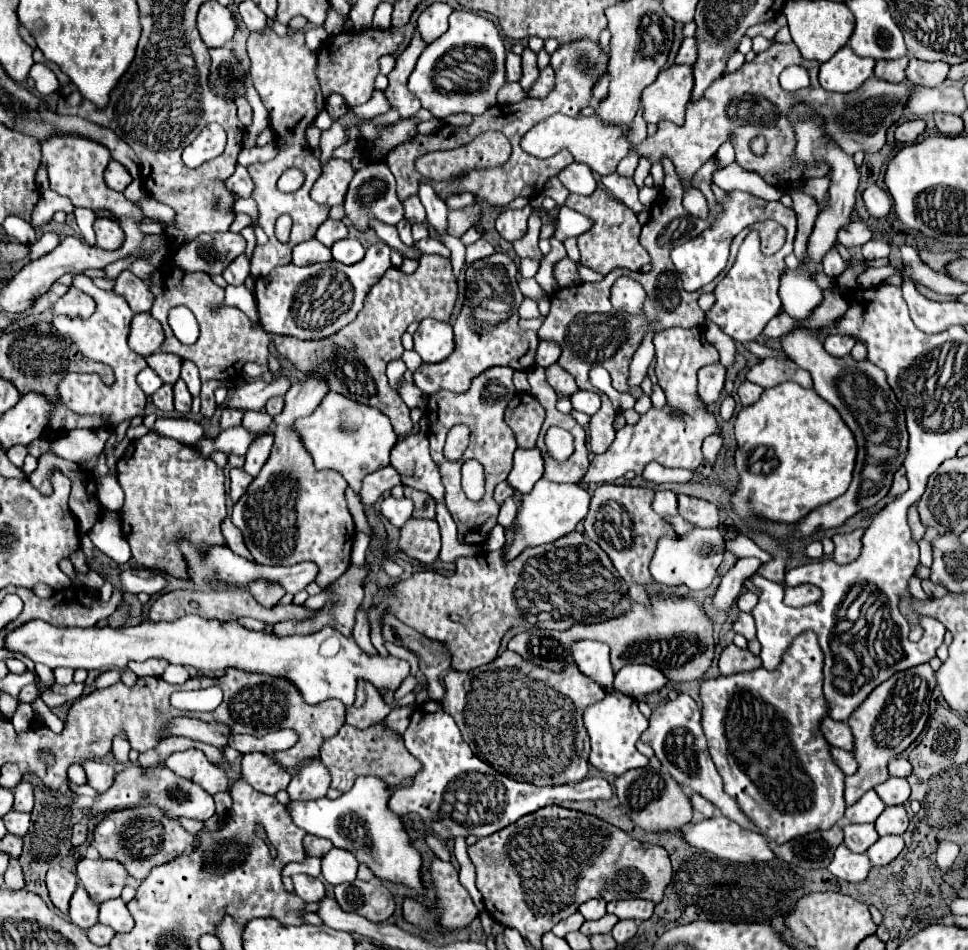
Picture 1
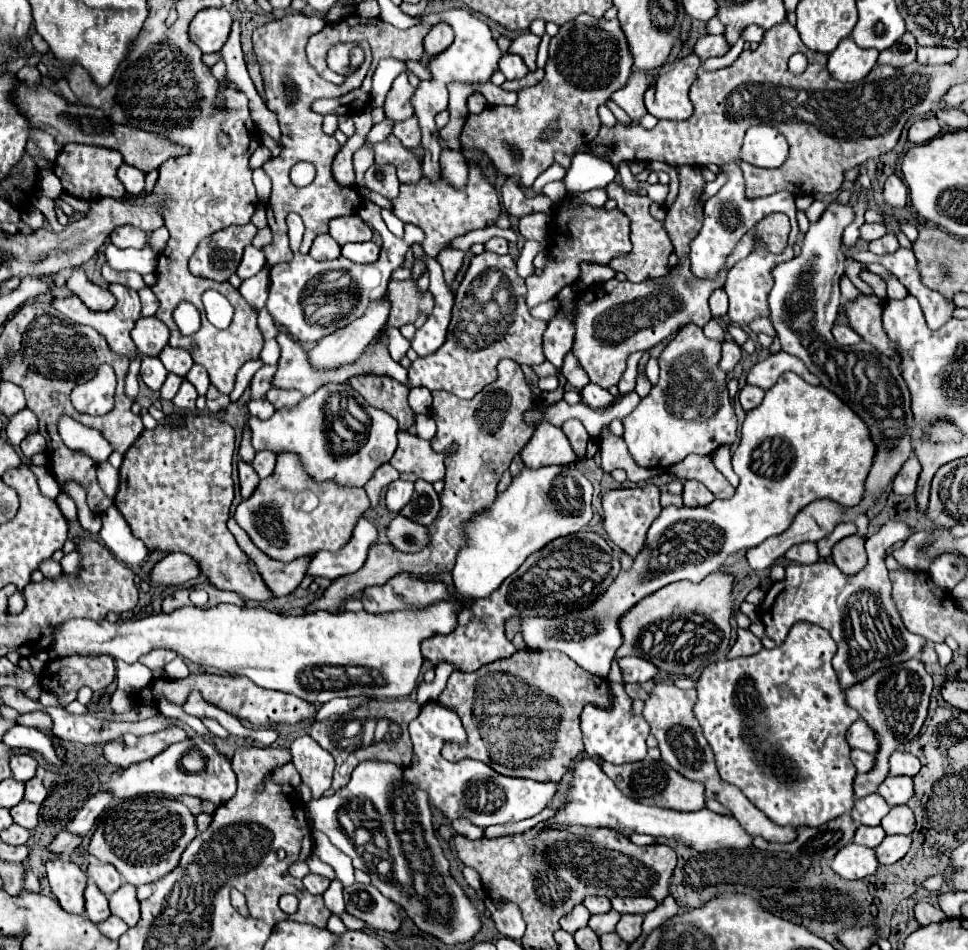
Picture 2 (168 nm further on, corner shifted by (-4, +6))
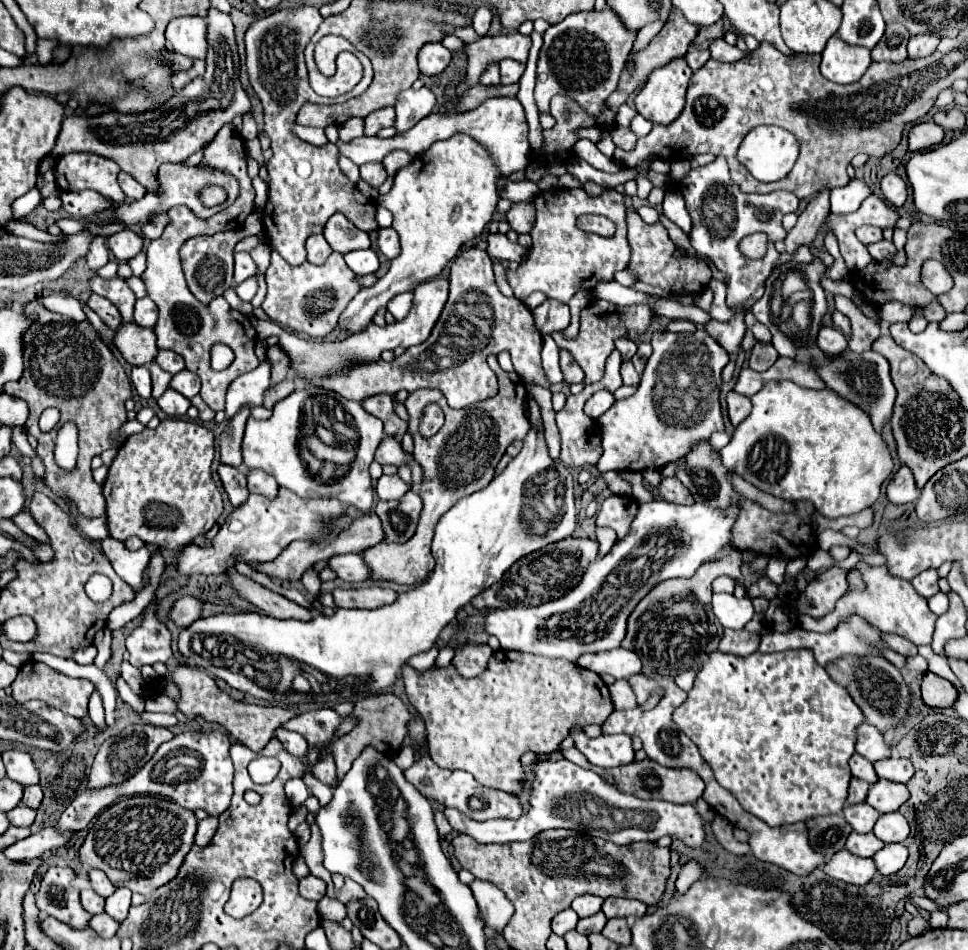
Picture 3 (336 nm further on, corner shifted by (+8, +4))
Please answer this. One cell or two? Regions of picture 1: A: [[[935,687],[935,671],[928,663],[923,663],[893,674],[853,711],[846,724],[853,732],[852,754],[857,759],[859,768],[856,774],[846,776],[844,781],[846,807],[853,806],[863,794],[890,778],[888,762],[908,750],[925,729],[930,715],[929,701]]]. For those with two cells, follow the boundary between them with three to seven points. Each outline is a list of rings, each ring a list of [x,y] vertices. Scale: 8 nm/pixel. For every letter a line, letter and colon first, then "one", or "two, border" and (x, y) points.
A: one

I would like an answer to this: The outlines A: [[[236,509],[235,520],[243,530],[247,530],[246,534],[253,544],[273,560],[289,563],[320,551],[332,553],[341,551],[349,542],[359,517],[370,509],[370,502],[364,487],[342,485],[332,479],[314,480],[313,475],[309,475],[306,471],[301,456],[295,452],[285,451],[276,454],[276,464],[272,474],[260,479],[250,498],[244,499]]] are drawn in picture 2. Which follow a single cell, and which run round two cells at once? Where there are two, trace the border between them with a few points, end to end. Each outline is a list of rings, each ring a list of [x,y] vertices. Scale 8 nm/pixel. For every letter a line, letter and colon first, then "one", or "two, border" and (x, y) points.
A: one

